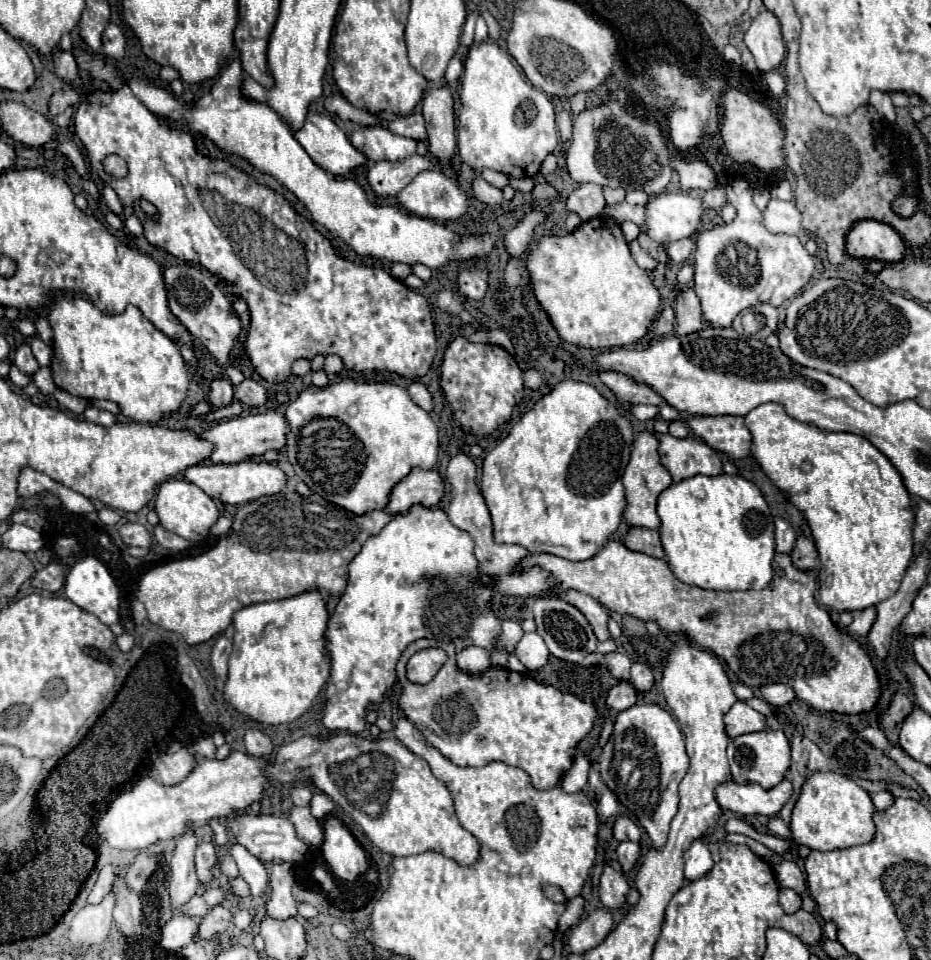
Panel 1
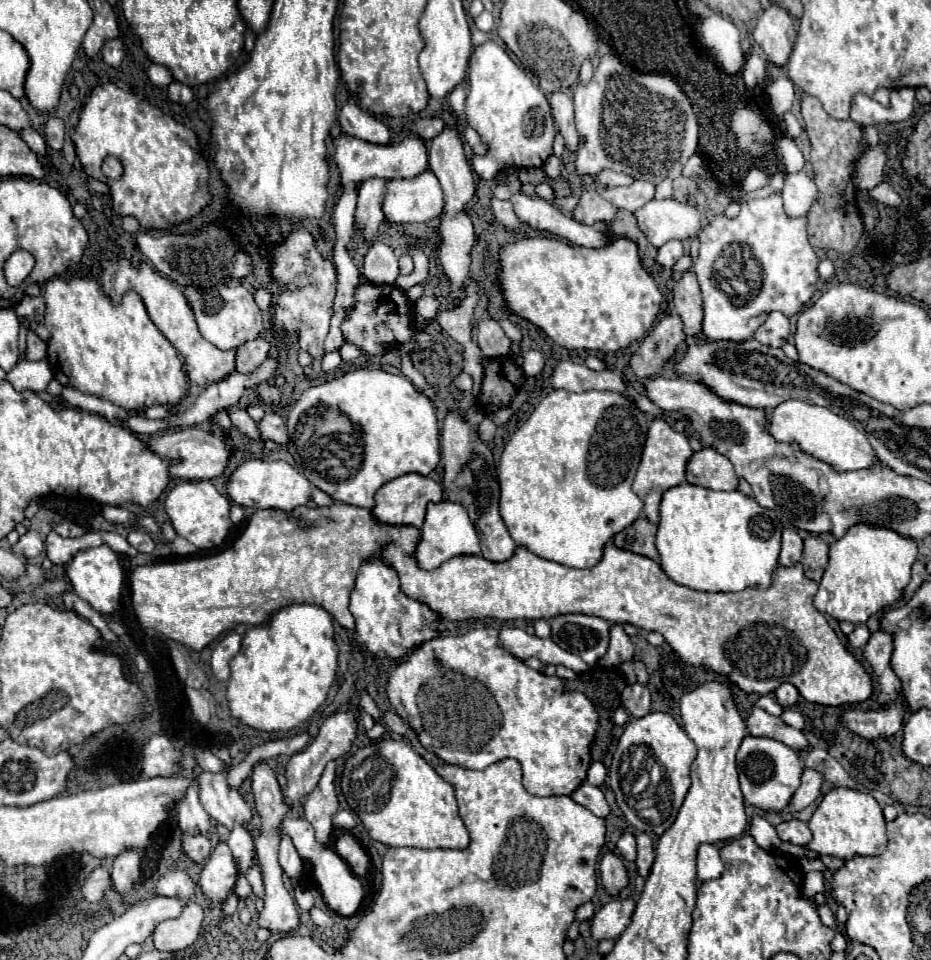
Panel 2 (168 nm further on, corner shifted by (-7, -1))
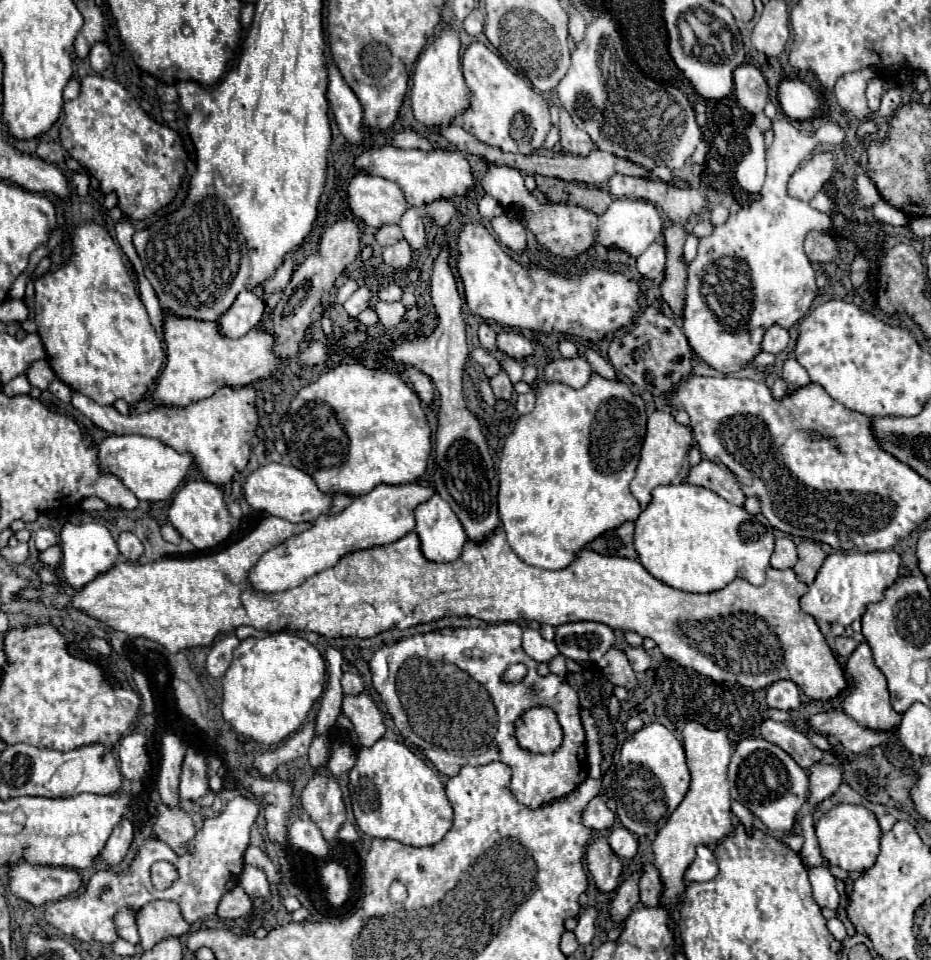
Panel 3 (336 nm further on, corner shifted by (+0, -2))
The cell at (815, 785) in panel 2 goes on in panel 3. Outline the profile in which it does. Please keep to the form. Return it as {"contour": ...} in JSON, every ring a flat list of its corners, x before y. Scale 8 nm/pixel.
{"contour":[[814,764,814,768,808,770,810,776,810,800,808,804,816,806,824,798,832,796,838,786,842,784,844,770,836,764]]}

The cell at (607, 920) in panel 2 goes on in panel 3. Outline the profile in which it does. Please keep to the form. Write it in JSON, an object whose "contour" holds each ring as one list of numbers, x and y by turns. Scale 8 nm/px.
{"contour":[[634,872,618,890,616,890,616,898,612,900,612,920,614,922,622,922,630,916,630,912,634,910,634,906,640,902,640,872]]}

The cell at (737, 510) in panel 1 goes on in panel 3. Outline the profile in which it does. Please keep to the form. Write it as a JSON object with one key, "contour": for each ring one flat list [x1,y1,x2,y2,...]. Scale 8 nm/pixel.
{"contour":[[688,482,656,486,650,504,638,516,634,526,634,548,642,566,660,582,686,592,714,592,730,584,734,578,746,578,750,584,762,584,774,550,774,530,762,514,752,516,744,508,720,498,716,492]]}

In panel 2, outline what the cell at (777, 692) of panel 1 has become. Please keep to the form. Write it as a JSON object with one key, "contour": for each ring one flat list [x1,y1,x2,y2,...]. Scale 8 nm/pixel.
{"contour":[[783,683,777,691,775,691,775,697,777,697,777,703,783,707,783,709,789,709,797,703,799,699,799,691,791,685,791,683]]}

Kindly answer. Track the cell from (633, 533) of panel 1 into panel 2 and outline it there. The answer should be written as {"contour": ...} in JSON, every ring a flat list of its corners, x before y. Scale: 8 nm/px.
{"contour":[[637,519,633,525,617,533,617,537,613,537,613,543,619,549,629,549,653,561,659,561,659,551,655,547,655,533,657,533,657,525,649,523,647,519]]}

